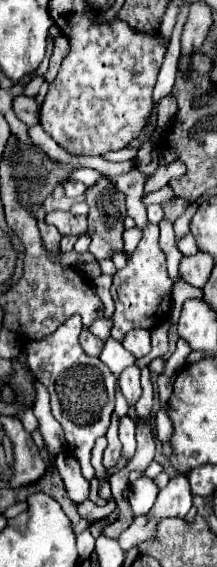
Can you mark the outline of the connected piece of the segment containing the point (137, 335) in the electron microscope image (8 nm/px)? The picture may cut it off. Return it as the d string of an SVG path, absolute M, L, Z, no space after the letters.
M136 328L136 330L130 330L124 340L122 340L122 346L134 356L134 358L142 358L150 352L150 330L144 330L144 328Z

